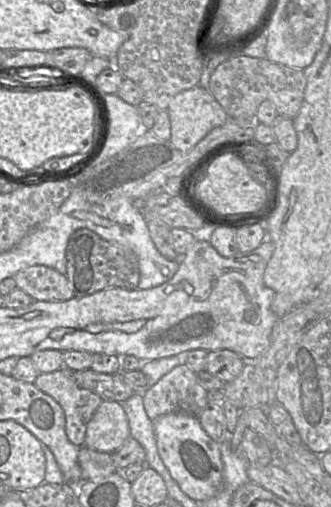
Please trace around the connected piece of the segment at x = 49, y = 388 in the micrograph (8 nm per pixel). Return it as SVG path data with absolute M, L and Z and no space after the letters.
M64 366L55 372L39 373L34 385L62 407L69 441L78 447L85 446L87 424L102 399L92 391L79 387L73 378L73 371Z

